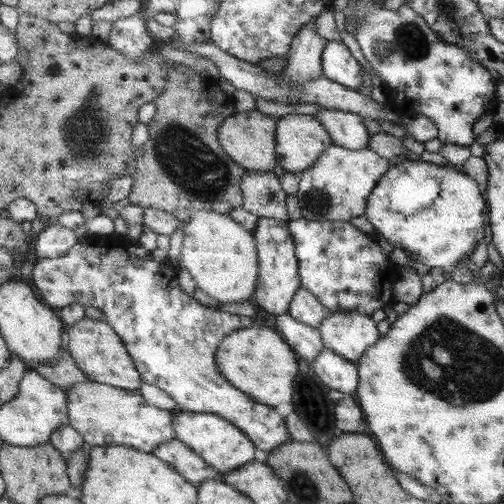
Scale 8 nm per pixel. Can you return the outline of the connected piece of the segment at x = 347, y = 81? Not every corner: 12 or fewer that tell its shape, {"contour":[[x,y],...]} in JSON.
{"contour":[[329,41],[324,76],[355,91],[359,60],[343,42]]}

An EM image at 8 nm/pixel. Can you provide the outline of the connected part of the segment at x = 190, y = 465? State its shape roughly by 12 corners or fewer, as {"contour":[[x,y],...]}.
{"contour":[[177,438],[152,453],[199,486],[224,480],[213,465]]}

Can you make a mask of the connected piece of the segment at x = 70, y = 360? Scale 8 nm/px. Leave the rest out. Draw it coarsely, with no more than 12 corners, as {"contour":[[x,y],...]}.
{"contour":[[68,345],[51,366],[35,370],[66,390],[89,382]]}

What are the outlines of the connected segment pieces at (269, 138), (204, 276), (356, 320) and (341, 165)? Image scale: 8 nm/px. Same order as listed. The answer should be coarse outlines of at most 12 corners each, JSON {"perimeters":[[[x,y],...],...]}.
{"perimeters":[[[255,109],[221,124],[223,149],[247,170],[271,172],[278,119]],[[211,210],[183,225],[181,265],[219,303],[253,302],[253,232]],[[359,310],[328,313],[326,348],[356,364],[382,336]],[[333,146],[300,175],[307,220],[365,215],[391,164]]]}

